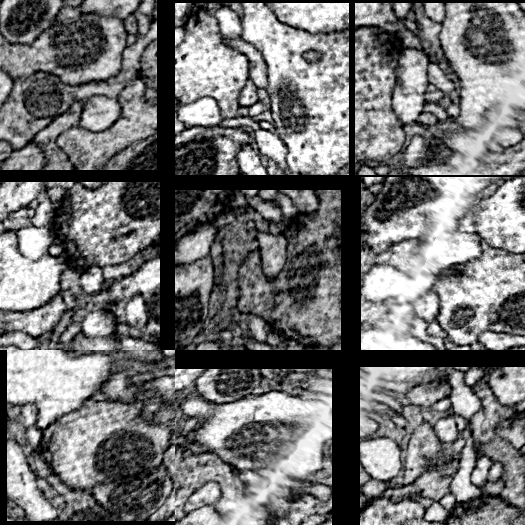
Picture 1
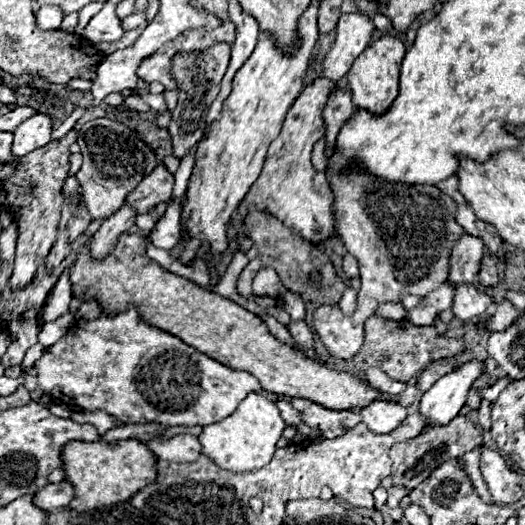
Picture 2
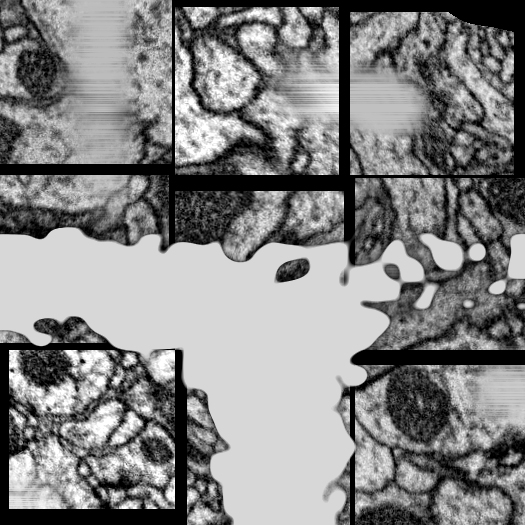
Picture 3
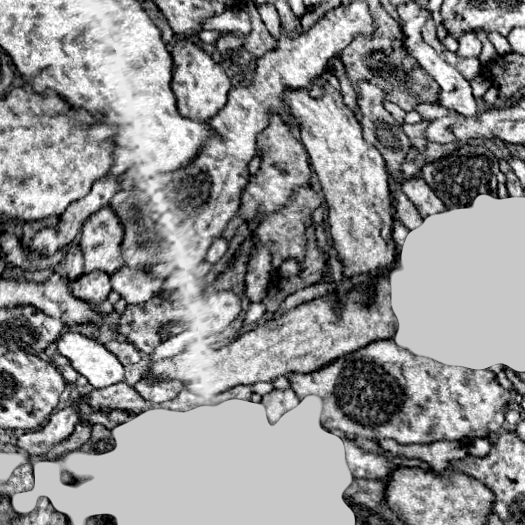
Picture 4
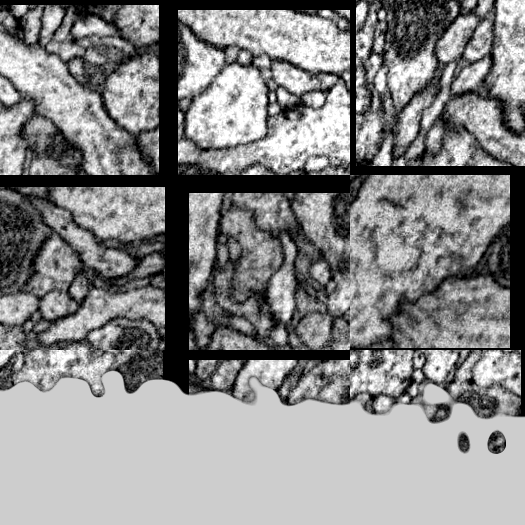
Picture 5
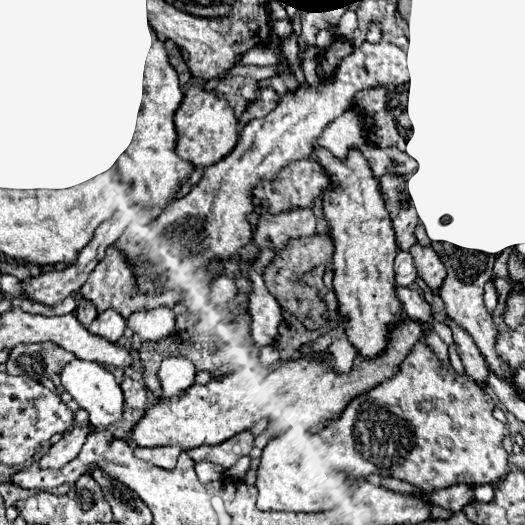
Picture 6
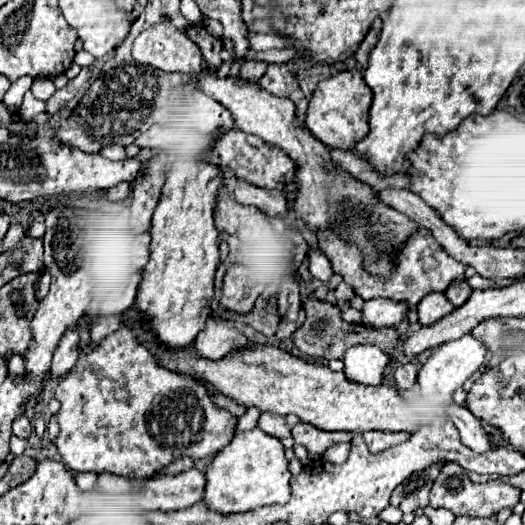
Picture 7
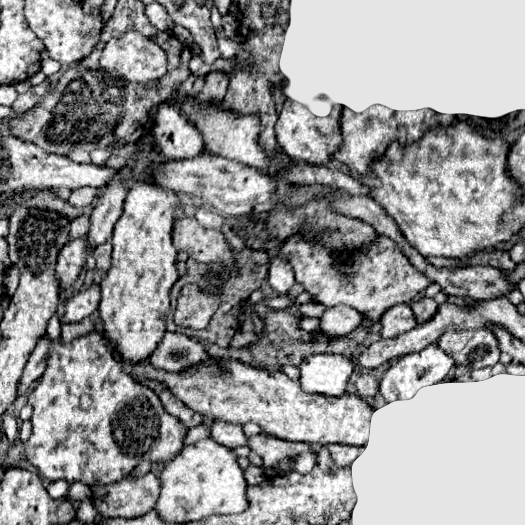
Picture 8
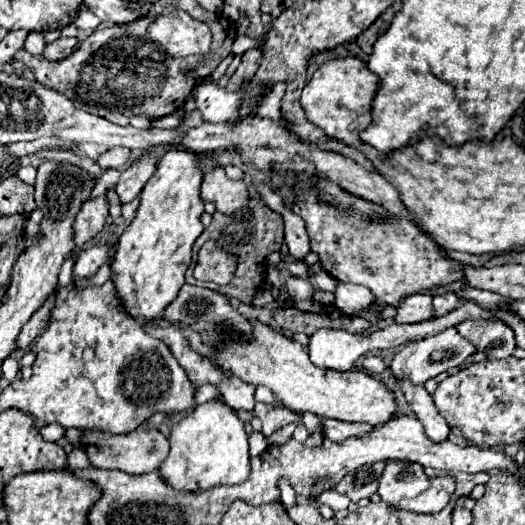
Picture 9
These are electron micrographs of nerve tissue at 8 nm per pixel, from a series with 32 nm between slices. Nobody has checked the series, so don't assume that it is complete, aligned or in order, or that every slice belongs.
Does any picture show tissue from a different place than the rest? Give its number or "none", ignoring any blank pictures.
1

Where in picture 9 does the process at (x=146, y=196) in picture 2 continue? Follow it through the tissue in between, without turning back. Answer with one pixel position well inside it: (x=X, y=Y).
(x=92, y=218)

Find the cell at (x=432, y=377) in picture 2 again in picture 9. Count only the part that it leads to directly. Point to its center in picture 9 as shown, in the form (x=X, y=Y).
(x=374, y=366)

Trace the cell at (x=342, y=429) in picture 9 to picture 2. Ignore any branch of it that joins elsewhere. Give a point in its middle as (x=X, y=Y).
(x=384, y=418)

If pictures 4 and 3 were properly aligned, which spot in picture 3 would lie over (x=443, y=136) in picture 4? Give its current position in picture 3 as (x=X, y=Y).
(x=488, y=164)

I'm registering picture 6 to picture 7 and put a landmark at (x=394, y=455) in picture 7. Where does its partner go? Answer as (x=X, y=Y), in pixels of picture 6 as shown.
(x=147, y=474)

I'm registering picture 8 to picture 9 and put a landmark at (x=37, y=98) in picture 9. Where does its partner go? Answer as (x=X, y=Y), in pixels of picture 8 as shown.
(x=8, y=148)

